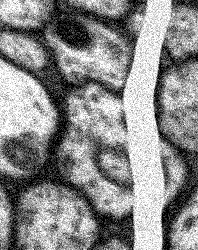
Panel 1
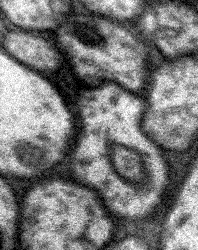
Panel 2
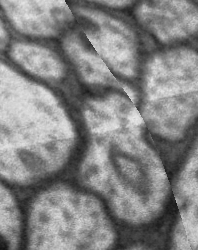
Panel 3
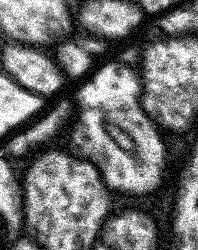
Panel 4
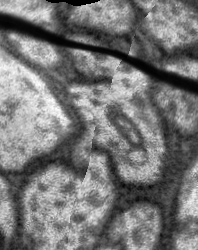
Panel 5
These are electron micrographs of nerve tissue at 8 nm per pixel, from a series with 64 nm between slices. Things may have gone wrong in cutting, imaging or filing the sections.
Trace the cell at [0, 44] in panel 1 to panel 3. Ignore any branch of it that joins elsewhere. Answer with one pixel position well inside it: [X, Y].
[33, 58]

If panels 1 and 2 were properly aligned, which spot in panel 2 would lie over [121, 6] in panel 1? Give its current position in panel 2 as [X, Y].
[134, 7]

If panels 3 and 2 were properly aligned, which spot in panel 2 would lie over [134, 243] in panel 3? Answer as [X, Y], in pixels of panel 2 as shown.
[129, 233]

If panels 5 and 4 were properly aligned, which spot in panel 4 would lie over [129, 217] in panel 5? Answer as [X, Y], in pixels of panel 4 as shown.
[120, 218]

